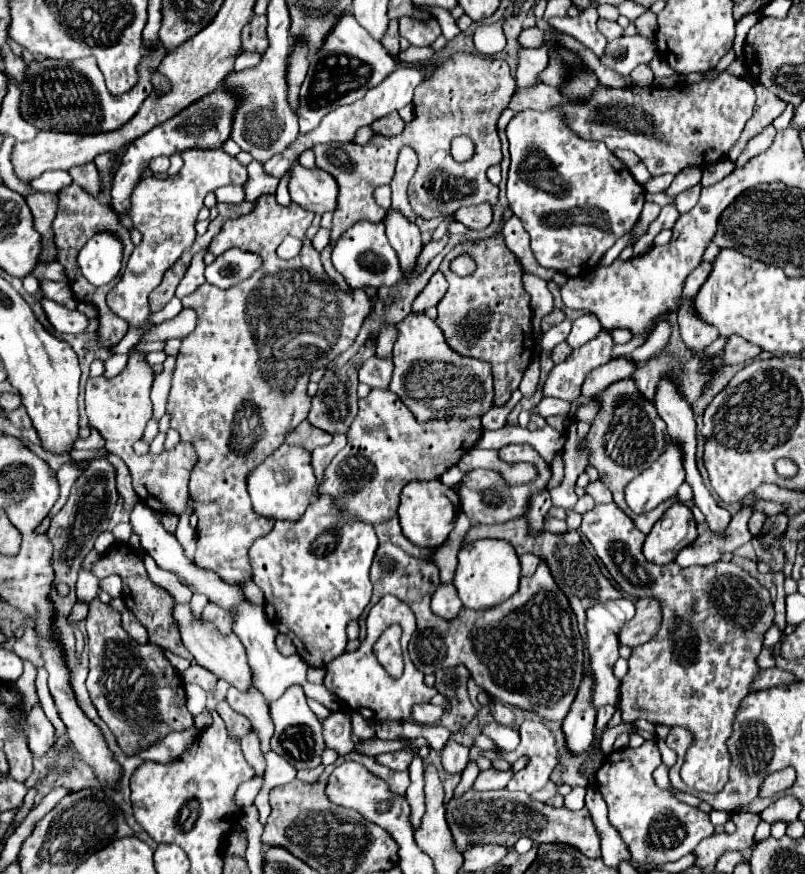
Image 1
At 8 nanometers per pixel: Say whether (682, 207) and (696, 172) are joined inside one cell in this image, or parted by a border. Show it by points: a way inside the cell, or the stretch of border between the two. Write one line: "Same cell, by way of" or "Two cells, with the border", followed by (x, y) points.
Two cells, with the border (674, 199), (675, 196), (677, 197), (677, 195), (680, 195), (683, 191), (691, 189), (691, 187), (700, 184)

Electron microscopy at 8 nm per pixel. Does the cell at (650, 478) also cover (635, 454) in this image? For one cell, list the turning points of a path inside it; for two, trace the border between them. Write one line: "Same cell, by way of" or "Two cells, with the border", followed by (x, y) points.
Two cells, with the border (666, 451), (648, 469), (645, 469), (645, 471), (640, 472), (639, 475), (637, 475), (625, 487), (625, 490)

